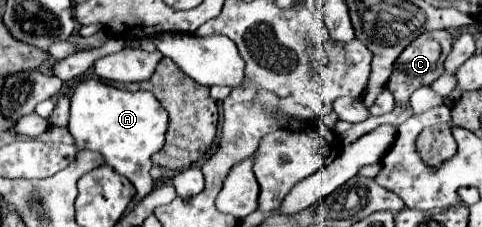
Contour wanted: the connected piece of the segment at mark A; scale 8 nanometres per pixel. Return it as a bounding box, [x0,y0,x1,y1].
[68,79,168,209]

